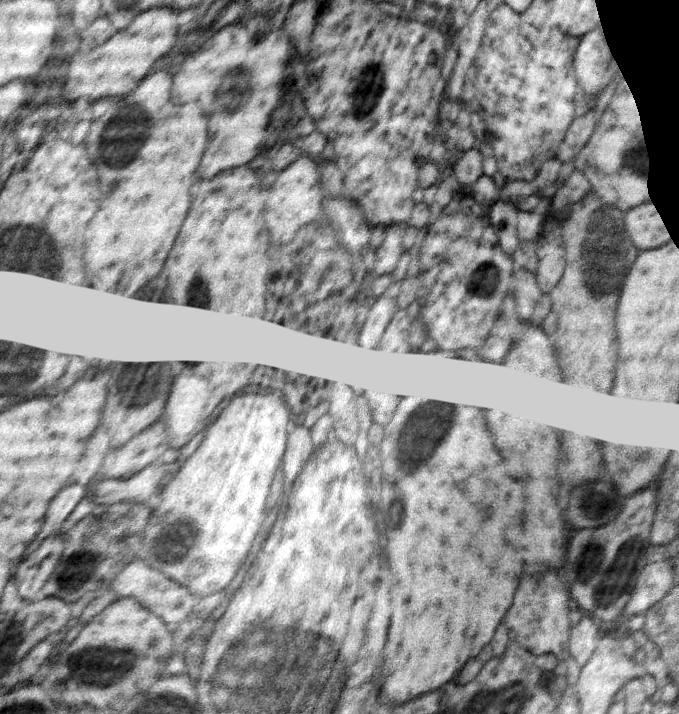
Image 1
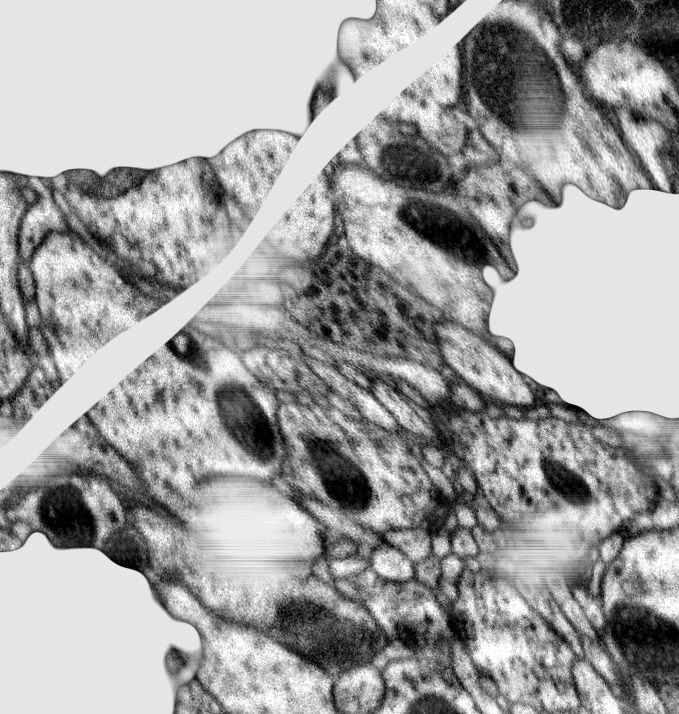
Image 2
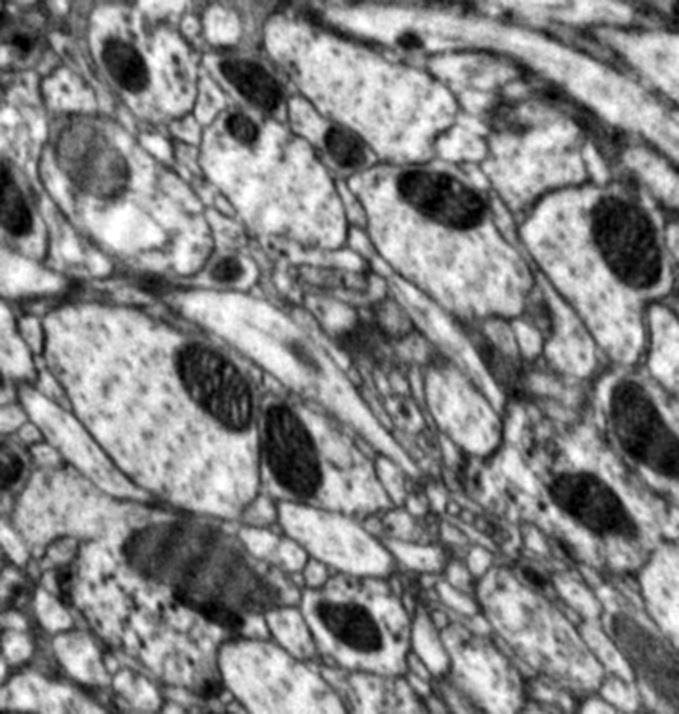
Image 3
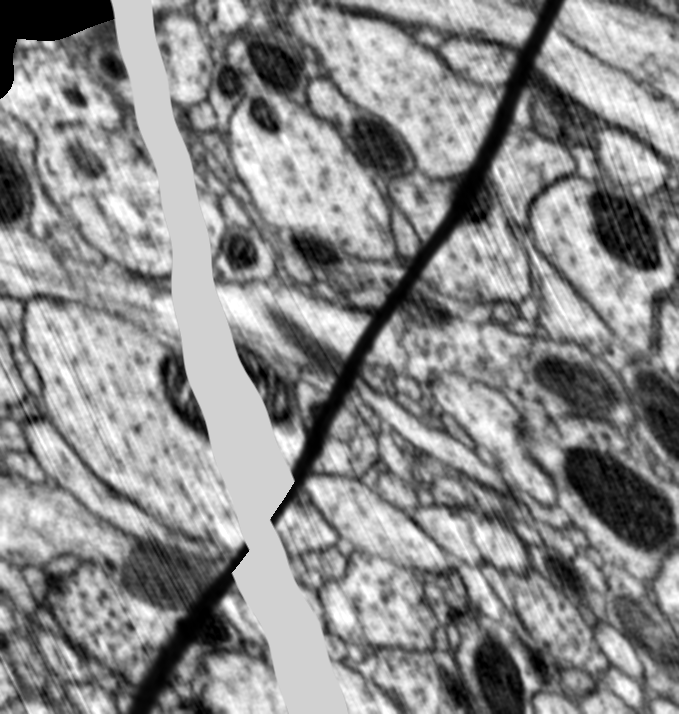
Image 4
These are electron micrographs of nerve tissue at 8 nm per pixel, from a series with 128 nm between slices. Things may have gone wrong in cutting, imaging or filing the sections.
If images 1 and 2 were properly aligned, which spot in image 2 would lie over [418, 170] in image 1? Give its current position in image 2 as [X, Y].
[476, 481]

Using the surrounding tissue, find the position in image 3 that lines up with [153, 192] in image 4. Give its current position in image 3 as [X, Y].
[163, 201]

